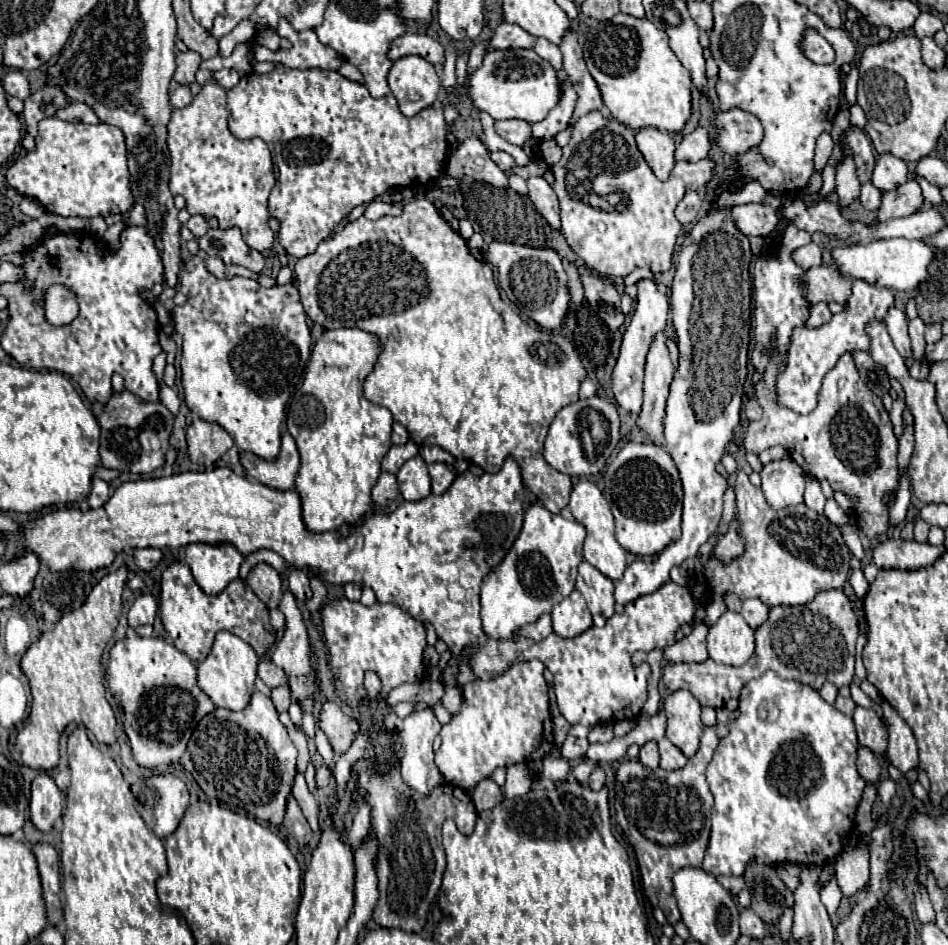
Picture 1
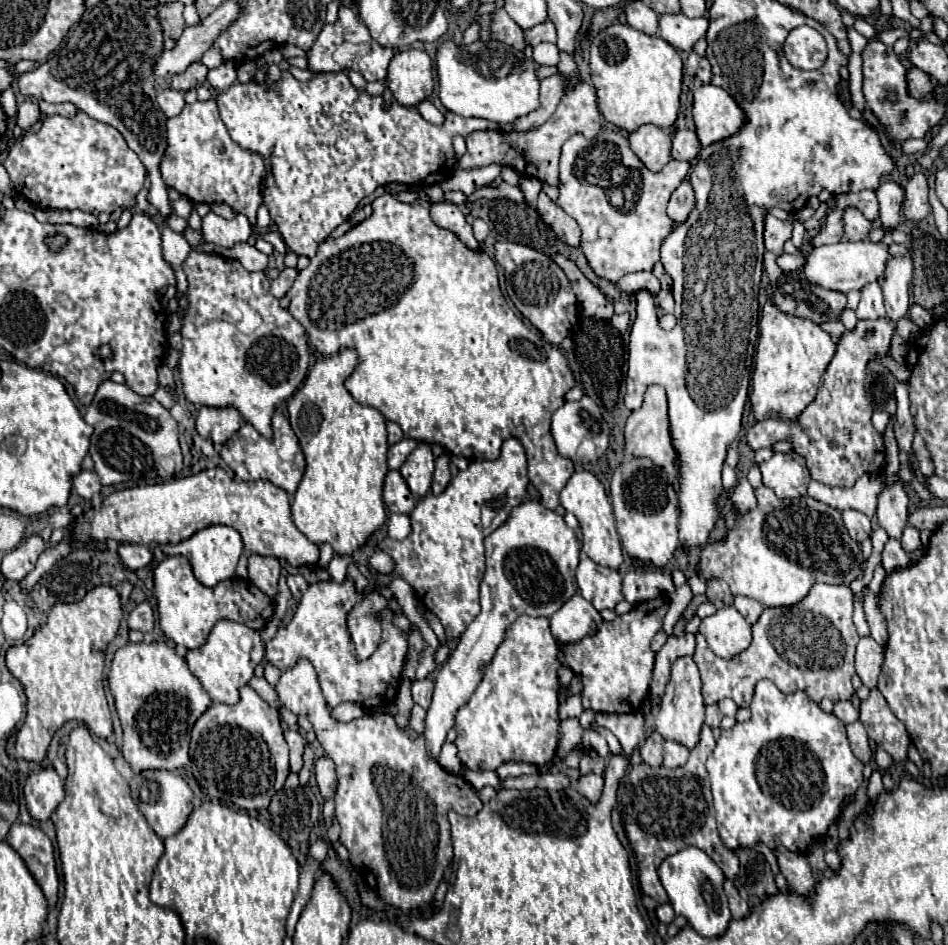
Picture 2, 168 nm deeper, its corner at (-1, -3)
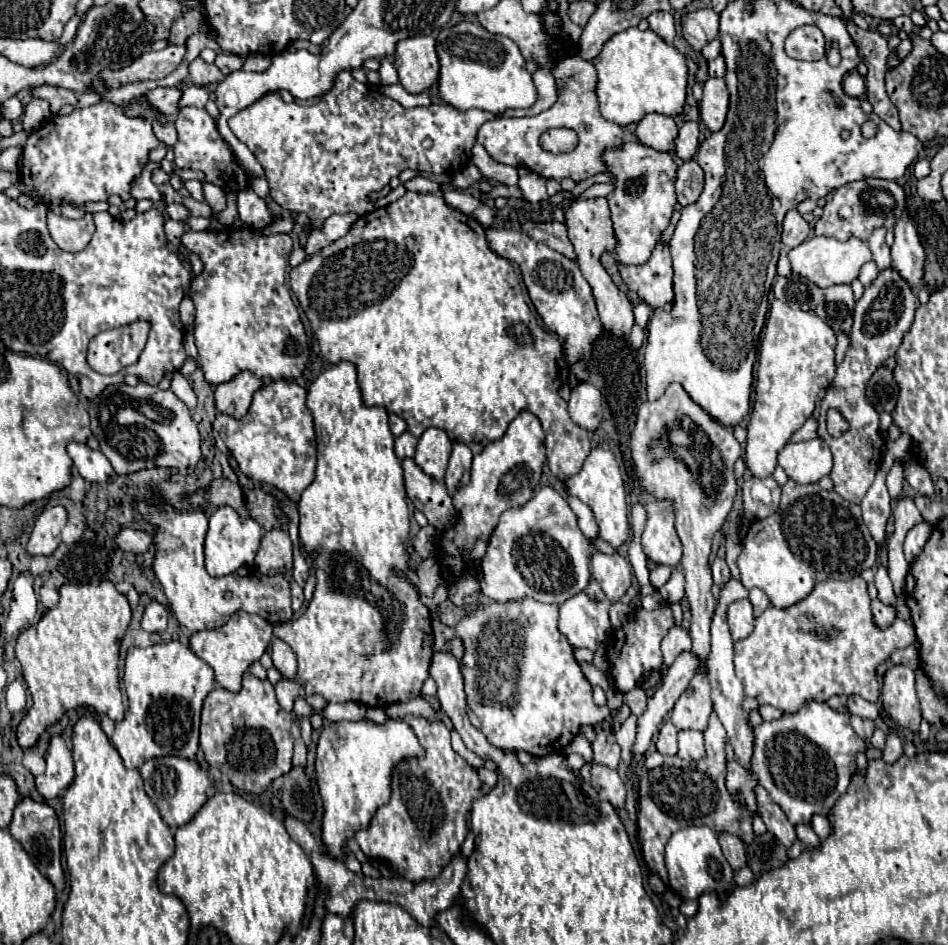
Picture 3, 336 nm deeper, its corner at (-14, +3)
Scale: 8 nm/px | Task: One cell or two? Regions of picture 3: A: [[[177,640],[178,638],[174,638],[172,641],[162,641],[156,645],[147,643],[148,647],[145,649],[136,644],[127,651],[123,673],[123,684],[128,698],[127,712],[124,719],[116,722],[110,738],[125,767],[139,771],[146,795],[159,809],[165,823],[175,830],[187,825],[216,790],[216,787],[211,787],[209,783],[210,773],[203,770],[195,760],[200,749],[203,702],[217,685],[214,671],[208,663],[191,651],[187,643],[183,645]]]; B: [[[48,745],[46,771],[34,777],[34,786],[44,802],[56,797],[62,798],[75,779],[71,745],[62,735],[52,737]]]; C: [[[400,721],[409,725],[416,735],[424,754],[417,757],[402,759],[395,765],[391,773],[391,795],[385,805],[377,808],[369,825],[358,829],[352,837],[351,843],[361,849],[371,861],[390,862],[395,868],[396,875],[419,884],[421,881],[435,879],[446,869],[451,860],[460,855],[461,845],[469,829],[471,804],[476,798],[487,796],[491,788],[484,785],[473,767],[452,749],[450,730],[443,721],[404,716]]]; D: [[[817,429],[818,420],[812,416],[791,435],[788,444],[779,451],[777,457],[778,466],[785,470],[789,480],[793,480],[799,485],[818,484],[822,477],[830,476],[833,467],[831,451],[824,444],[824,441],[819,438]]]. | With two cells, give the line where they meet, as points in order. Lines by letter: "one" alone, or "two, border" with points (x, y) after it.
A: two, border (194, 759), (169, 754), (149, 758), (137, 769)
B: one
C: one
D: two, border (818, 436), (799, 442), (788, 443)

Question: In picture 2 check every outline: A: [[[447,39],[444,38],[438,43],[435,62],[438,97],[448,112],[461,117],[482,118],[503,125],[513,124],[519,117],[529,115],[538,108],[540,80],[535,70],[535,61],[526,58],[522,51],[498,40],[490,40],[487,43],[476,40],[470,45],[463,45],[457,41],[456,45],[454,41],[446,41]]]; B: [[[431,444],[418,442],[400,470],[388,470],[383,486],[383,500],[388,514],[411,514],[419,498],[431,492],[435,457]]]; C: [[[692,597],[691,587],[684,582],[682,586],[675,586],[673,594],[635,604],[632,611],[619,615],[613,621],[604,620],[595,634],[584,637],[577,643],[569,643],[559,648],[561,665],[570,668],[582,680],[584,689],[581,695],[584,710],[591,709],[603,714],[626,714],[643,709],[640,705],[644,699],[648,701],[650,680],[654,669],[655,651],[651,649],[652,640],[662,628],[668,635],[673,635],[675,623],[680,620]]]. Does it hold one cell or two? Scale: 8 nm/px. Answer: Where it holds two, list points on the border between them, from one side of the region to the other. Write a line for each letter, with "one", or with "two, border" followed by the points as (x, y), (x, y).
A: one
B: two, border (400, 470), (401, 477), (409, 491), (417, 499)
C: two, border (667, 597), (668, 606), (662, 620), (663, 627)

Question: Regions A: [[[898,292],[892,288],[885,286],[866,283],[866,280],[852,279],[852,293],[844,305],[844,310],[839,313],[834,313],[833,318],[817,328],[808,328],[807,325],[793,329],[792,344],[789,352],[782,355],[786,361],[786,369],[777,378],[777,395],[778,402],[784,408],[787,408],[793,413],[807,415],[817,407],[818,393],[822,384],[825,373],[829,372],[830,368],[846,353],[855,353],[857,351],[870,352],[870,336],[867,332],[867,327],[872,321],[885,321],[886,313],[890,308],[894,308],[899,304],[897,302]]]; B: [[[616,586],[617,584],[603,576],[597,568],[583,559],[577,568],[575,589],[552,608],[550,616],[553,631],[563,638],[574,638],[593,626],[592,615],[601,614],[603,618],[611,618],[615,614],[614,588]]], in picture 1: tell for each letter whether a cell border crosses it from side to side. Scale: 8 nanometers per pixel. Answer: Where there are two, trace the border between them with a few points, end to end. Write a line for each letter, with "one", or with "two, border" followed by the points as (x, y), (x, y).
A: one
B: two, border (575, 589), (583, 598), (592, 614)

